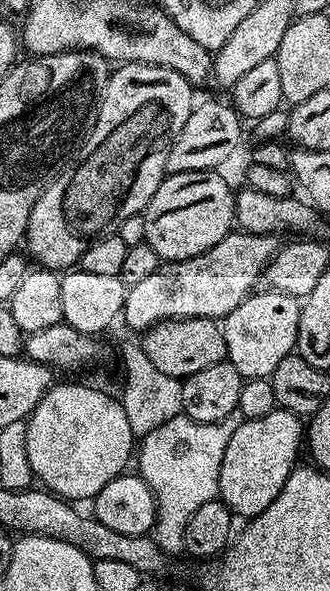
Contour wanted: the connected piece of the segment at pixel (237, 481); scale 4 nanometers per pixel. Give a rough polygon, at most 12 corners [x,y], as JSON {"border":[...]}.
{"border":[[275,408],[224,448],[218,498],[239,519],[280,496],[304,422]]}

